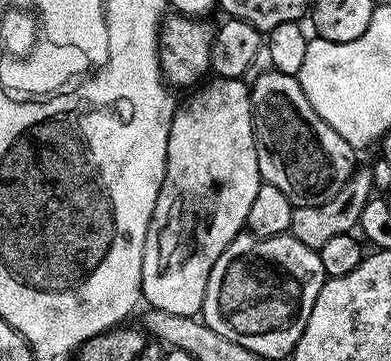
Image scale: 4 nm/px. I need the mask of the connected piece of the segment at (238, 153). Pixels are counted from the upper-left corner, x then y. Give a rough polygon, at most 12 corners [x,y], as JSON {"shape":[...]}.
{"shape":[[249,82],[172,116],[143,300],[203,306],[262,178]]}

